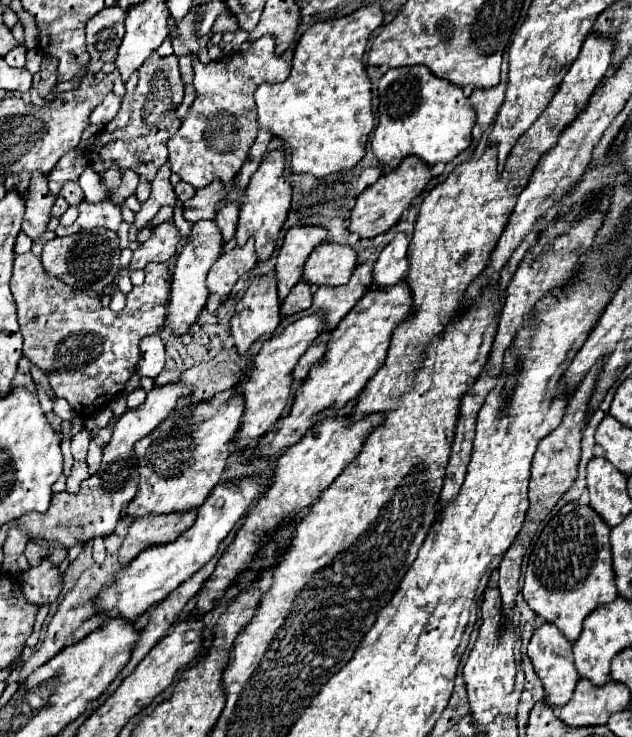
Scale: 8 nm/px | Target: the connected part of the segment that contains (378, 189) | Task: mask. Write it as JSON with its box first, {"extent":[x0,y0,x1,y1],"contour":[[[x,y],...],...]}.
{"extent":[350,156,432,238],"contour":[[[414,156],[404,158],[396,170],[382,174],[372,186],[368,186],[356,198],[356,206],[352,208],[350,214],[350,232],[356,232],[360,238],[376,238],[378,234],[388,232],[412,206],[412,200],[428,186],[430,180],[432,180],[432,172],[426,166],[426,162]]]}

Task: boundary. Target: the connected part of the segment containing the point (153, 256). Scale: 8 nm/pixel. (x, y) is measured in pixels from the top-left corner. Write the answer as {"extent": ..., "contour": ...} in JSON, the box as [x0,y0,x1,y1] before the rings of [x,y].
{"extent":[130,222,180,270],"contour":[[[164,222],[152,230],[152,236],[140,244],[140,248],[134,250],[130,270],[144,268],[150,262],[166,262],[174,254],[178,254],[180,244],[180,232],[174,226],[174,222]]]}

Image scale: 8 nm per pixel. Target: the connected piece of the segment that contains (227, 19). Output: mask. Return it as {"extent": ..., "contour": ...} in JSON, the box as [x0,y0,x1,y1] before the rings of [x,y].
{"extent":[212,12,240,34],"contour":[[[224,12],[216,18],[214,26],[212,26],[212,34],[218,32],[218,30],[228,30],[228,32],[236,32],[240,26],[238,26],[238,20],[234,18],[232,12]]]}

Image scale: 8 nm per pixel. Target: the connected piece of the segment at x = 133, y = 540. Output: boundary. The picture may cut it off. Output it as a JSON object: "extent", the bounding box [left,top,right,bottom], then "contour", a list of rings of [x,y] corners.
{"extent":[118,510,196,566],"contour":[[[196,510],[154,516],[148,514],[144,518],[134,518],[130,524],[130,532],[124,538],[124,544],[118,552],[122,566],[132,562],[142,550],[150,546],[158,546],[160,542],[174,542],[182,530],[188,530],[194,524]]]}

